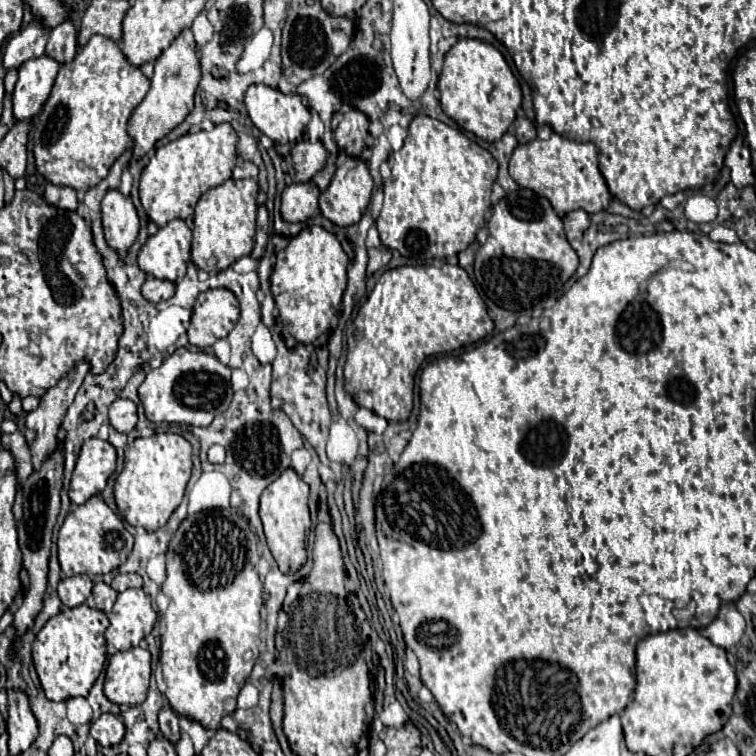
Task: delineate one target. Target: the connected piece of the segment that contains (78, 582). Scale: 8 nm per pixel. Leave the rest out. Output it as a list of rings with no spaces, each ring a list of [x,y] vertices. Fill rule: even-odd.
[[[86,574],[64,578],[58,584],[58,596],[60,596],[62,604],[66,604],[70,608],[84,604],[90,592],[92,592],[92,580]]]

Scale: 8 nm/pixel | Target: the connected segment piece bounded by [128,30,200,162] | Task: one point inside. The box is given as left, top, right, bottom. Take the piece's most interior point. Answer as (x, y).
(176, 73)

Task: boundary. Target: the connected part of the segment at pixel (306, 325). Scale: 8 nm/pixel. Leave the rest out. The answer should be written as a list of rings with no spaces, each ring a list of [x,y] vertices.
[[[308,226],[300,230],[300,234],[276,254],[272,294],[284,326],[298,342],[312,344],[330,328],[330,320],[336,314],[346,290],[346,266],[348,256],[338,238],[320,226]]]

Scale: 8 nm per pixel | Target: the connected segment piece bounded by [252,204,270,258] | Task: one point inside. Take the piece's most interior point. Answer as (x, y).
(262, 225)

